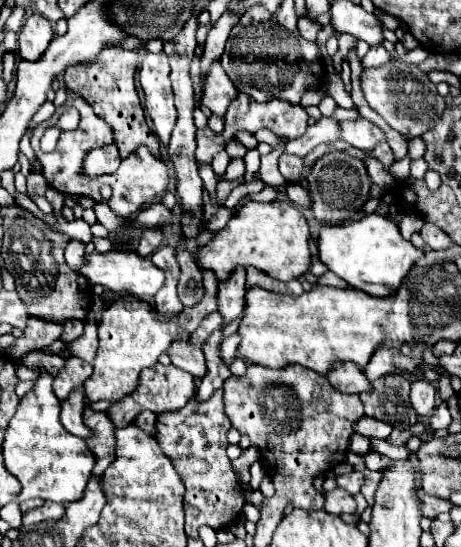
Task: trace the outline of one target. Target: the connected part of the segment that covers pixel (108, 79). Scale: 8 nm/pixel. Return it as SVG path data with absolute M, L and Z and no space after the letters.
M106 47L89 63L83 63L85 69L67 69L65 71L65 85L67 89L79 93L91 107L93 111L103 117L111 129L113 129L113 141L119 147L121 157L127 157L129 153L133 153L133 149L137 145L147 145L149 151L159 157L159 141L157 137L149 131L147 123L145 123L145 115L141 109L141 101L139 95L135 91L135 69L137 69L139 61L135 51L123 49L123 47Z

